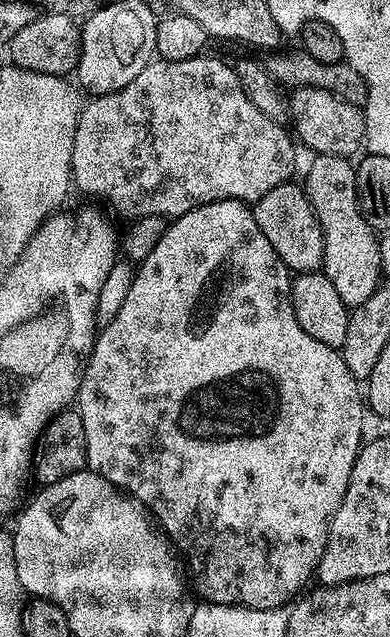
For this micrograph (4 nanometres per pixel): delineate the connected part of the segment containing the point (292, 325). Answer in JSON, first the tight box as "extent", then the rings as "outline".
{"extent":[78,198,366,610],"outline":[[[227,198],[210,204],[195,206],[181,218],[169,221],[166,232],[162,236],[162,240],[158,240],[154,252],[150,252],[150,256],[146,256],[146,260],[142,260],[135,267],[130,292],[126,296],[125,302],[122,303],[122,308],[118,308],[118,316],[114,316],[114,320],[110,320],[110,324],[103,326],[97,333],[96,342],[92,346],[92,353],[88,355],[88,360],[84,364],[84,375],[80,378],[78,409],[82,416],[82,428],[86,432],[87,469],[92,470],[98,476],[102,476],[107,482],[124,491],[125,494],[132,495],[133,498],[136,498],[143,506],[148,508],[149,514],[158,523],[160,529],[168,535],[169,542],[182,555],[183,561],[186,563],[187,573],[194,583],[195,593],[206,602],[226,604],[227,606],[245,606],[246,608],[258,608],[259,610],[286,606],[309,585],[309,583],[307,584],[308,581],[313,581],[316,566],[322,560],[322,552],[326,548],[328,529],[334,520],[334,512],[338,512],[338,508],[342,504],[342,496],[346,496],[346,488],[350,484],[350,472],[354,468],[354,460],[366,438],[366,435],[364,435],[366,398],[362,393],[361,383],[352,375],[350,368],[346,368],[346,360],[340,350],[330,348],[326,344],[314,340],[314,336],[302,332],[302,324],[298,324],[298,316],[294,316],[292,279],[293,275],[282,260],[282,256],[278,256],[278,252],[274,252],[270,240],[266,240],[262,228],[258,228],[258,220],[254,220],[252,206],[249,203],[239,202],[236,198]]]}

